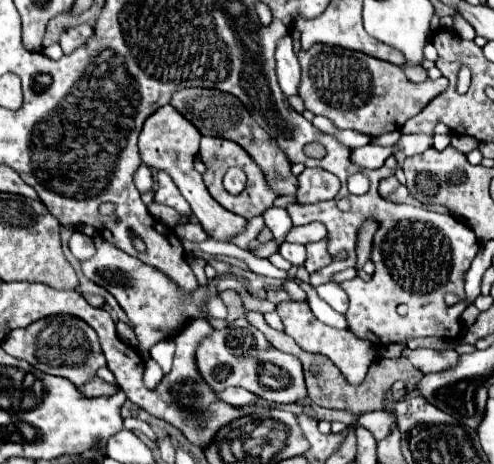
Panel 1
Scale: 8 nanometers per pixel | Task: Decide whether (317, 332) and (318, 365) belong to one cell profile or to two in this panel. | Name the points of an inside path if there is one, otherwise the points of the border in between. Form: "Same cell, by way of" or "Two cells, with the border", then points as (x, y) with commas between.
Two cells, with the border (283, 330), (304, 350), (329, 357), (341, 370), (345, 379), (355, 385), (363, 382), (371, 363), (379, 357)

